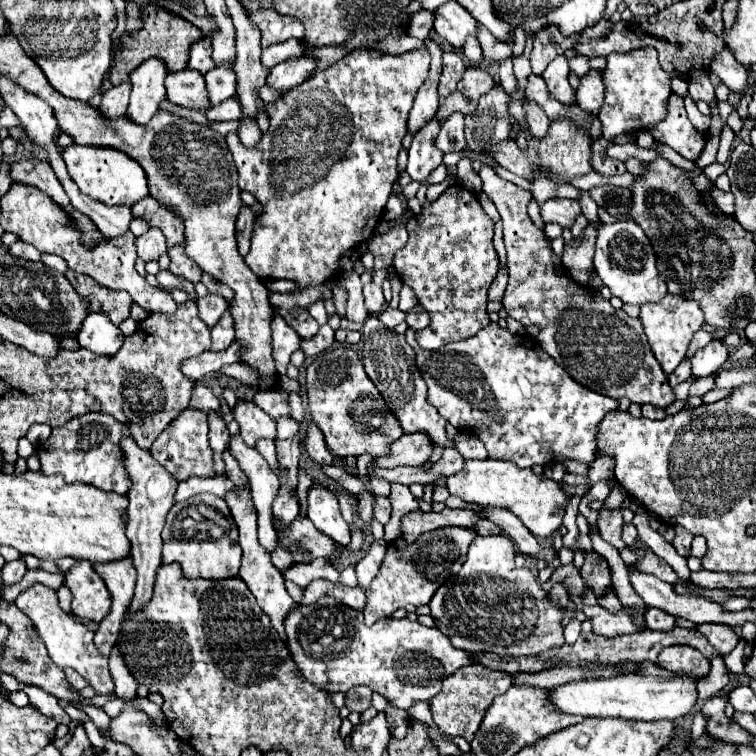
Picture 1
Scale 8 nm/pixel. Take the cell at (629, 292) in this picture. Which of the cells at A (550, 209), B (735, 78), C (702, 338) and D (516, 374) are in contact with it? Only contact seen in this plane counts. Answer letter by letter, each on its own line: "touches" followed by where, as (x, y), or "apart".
A: touches (580, 206)
B: apart
C: apart
D: apart

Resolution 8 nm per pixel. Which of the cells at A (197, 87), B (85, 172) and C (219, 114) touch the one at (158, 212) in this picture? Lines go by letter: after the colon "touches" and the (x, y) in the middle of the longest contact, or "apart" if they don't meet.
A: apart
B: touches (139, 199)
C: apart

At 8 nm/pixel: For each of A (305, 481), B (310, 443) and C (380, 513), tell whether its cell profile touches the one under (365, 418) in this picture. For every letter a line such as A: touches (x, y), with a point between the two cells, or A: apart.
A: apart
B: touches (323, 437)
C: apart

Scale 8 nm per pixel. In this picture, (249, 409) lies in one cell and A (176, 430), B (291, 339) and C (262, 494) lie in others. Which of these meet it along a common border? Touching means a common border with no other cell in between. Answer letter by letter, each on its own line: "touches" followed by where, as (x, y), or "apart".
A: apart
B: apart
C: touches (244, 441)

